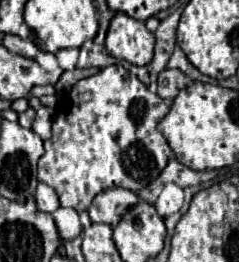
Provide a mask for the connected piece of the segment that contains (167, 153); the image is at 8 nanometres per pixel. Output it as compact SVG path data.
M106 66L94 76L78 80L66 98L56 106L52 122L52 138L44 140L44 156L38 160L38 180L52 186L58 194L60 206L86 212L90 202L108 188L126 188L140 192L154 182L172 158L172 150L158 130L158 122L168 114L168 104L154 92L150 92L138 76L130 74L122 66Z

